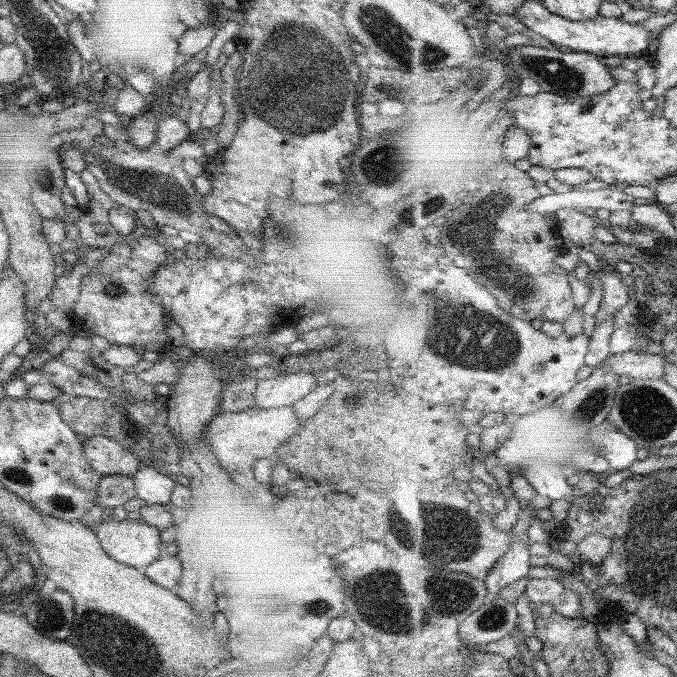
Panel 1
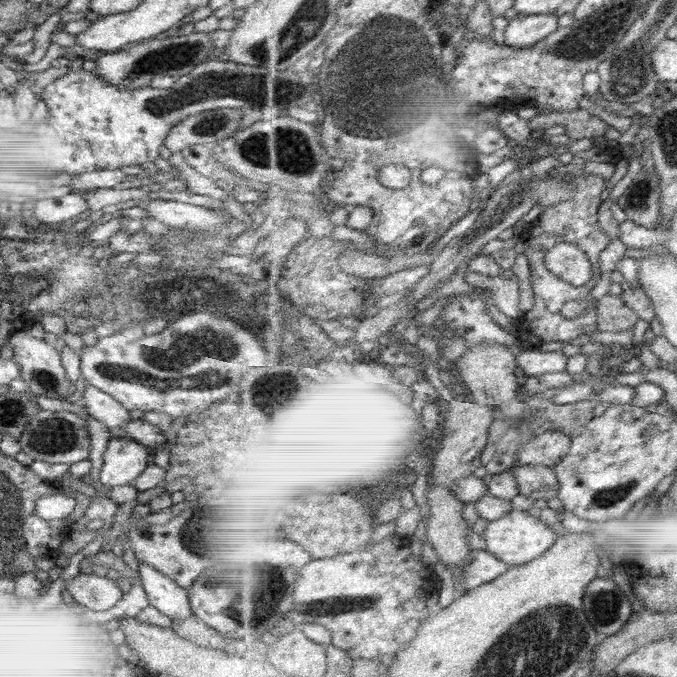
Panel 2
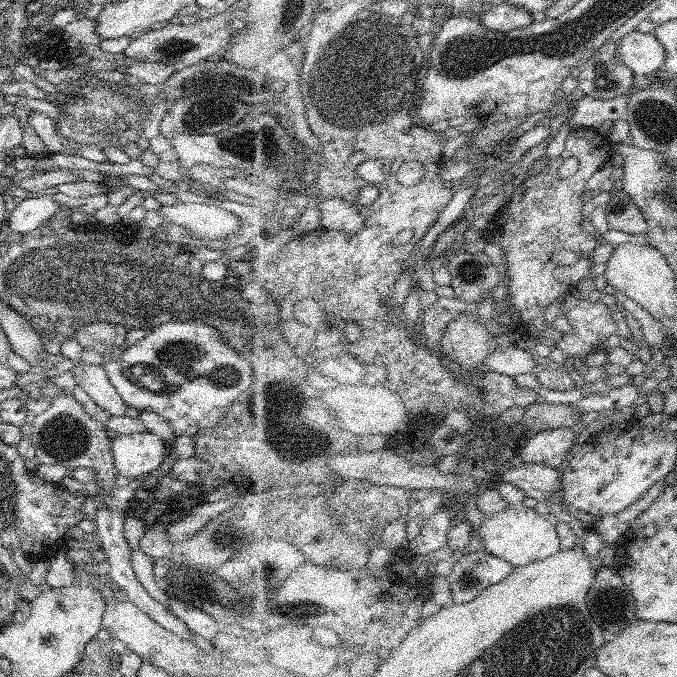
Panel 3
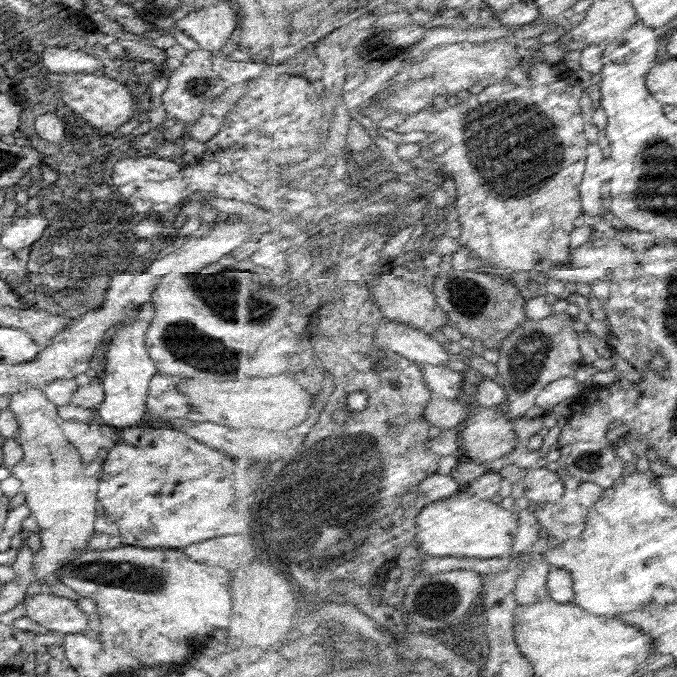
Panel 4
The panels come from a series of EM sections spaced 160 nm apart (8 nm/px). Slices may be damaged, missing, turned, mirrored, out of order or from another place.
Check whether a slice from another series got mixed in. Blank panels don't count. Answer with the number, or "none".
none

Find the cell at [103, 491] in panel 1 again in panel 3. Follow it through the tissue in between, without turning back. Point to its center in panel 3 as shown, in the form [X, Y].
[539, 481]

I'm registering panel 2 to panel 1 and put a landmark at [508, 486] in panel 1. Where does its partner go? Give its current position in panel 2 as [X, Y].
[155, 484]

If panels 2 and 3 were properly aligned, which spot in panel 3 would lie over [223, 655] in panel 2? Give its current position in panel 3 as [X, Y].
[236, 657]

